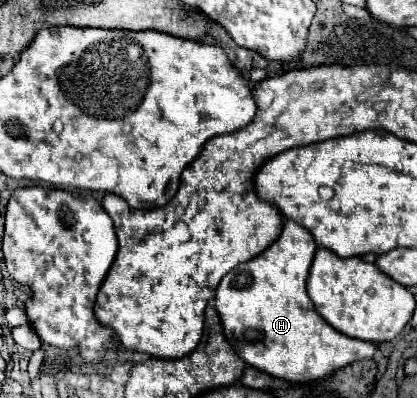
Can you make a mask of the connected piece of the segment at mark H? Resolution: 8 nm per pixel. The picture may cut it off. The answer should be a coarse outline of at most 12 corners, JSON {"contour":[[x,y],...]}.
{"contour":[[295,224],[219,284],[233,350],[287,382],[373,358],[307,294]]}

